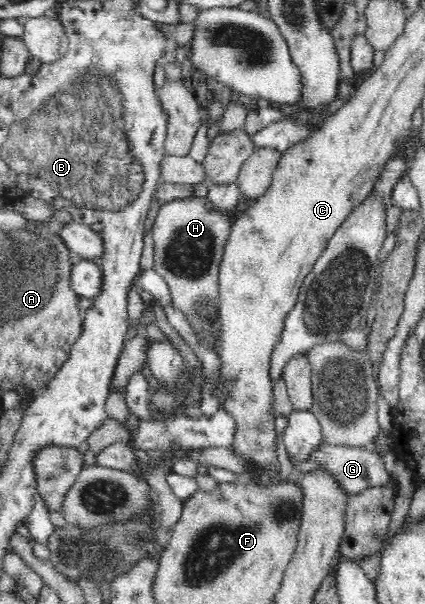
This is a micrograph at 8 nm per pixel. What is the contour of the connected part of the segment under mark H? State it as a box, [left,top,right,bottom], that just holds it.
[152,198,230,316]

